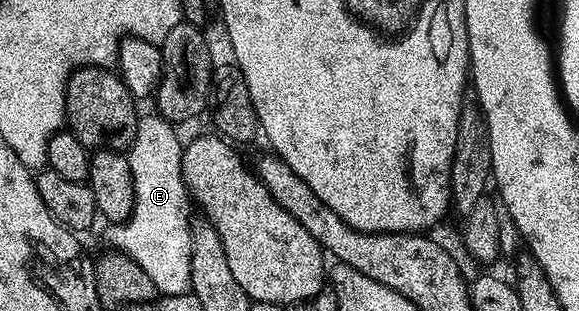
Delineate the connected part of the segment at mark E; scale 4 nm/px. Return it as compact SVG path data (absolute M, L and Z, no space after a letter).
M160 115L142 116L127 156L135 187L135 207L122 225L110 228L109 241L114 250L126 253L139 263L158 291L191 290L191 198L181 170L183 141L177 138L174 122Z

